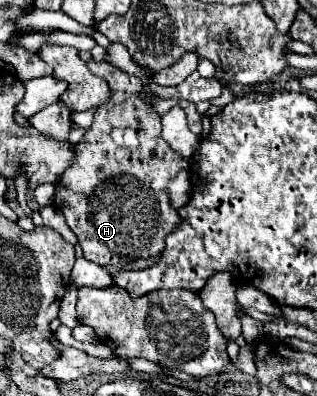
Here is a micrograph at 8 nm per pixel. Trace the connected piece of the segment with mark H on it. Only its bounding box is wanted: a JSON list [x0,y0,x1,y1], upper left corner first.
[53,61,189,267]

